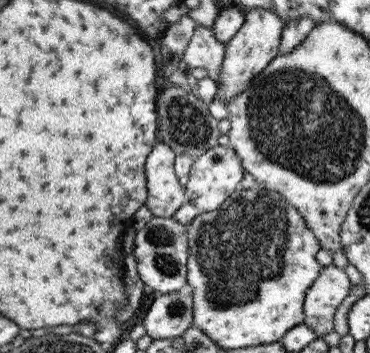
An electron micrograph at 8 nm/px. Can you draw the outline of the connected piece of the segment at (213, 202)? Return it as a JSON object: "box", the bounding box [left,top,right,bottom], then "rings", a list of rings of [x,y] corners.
{"box":[184,145,243,212],"rings":[[[217,145],[206,150],[195,158],[192,164],[189,181],[184,188],[187,202],[193,203],[201,212],[217,210],[234,191],[239,189],[243,172],[240,158],[231,146]]]}

